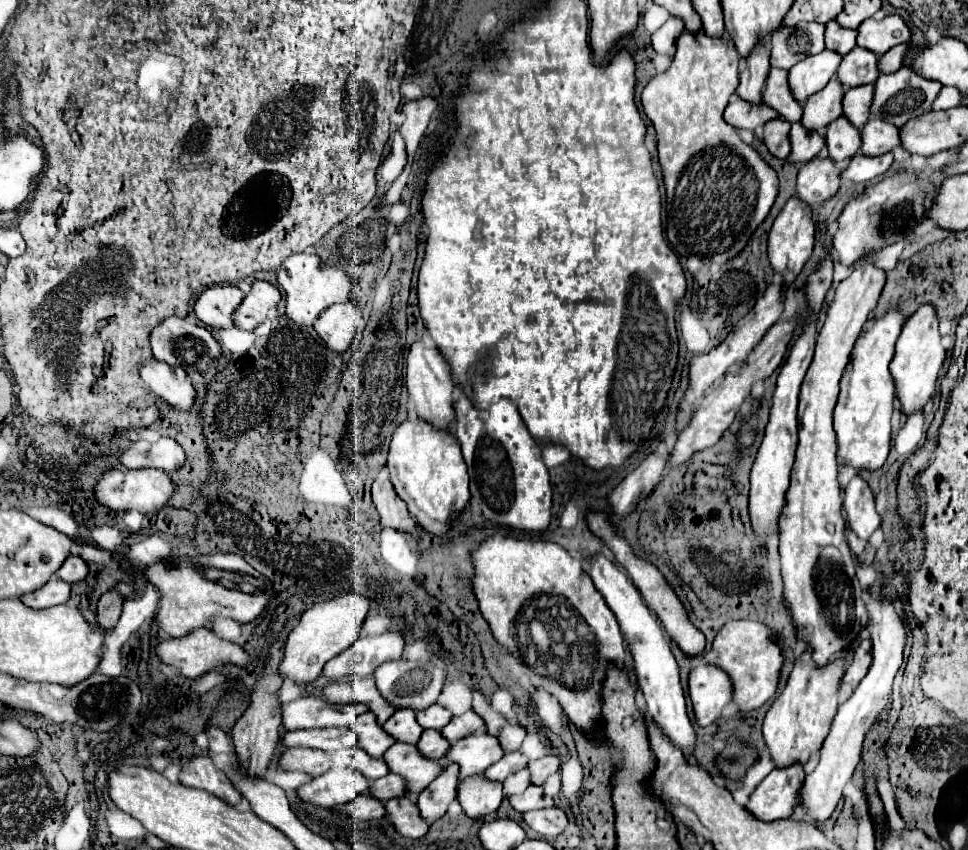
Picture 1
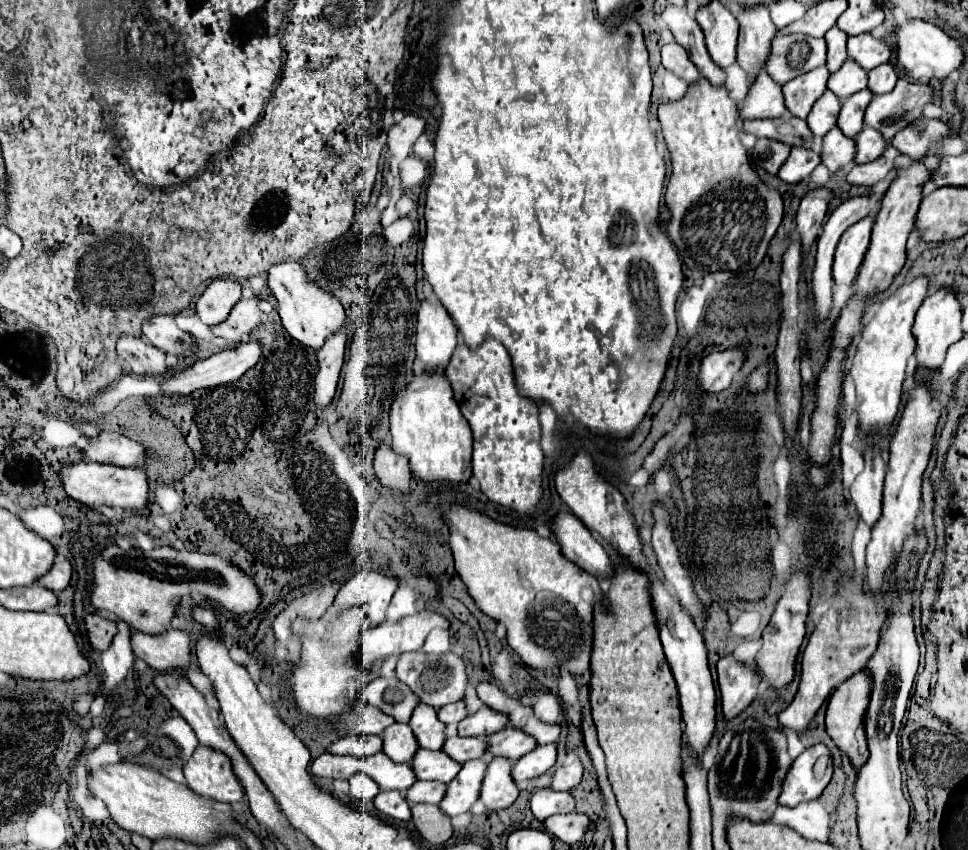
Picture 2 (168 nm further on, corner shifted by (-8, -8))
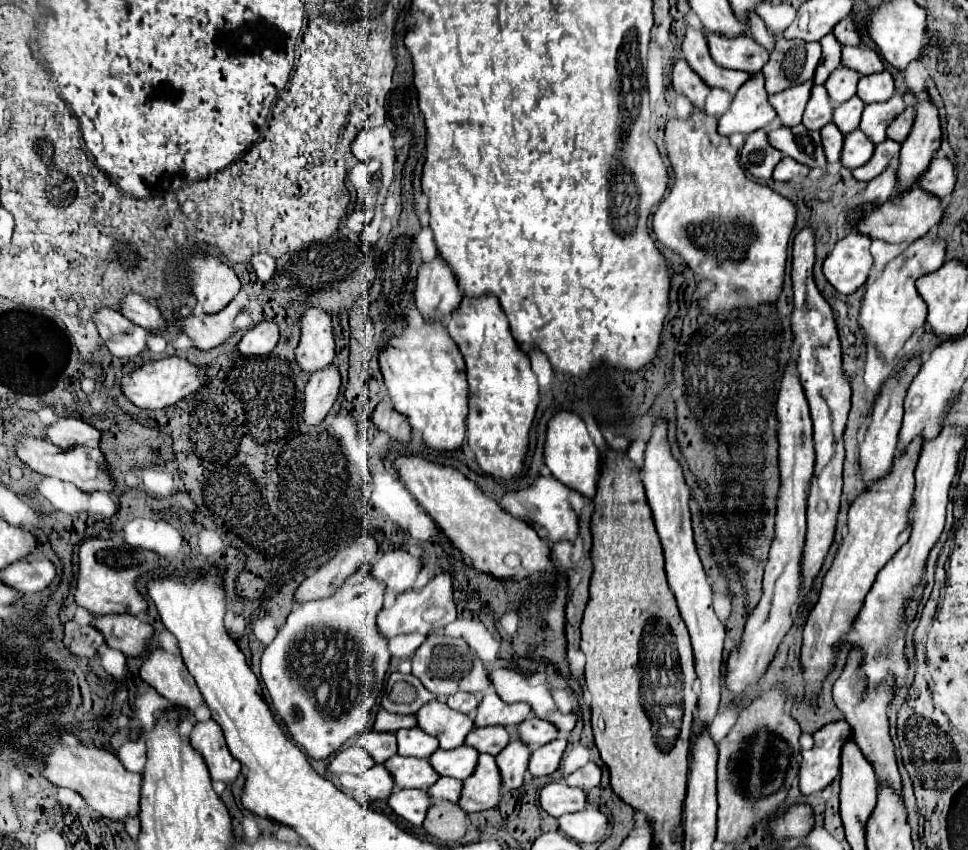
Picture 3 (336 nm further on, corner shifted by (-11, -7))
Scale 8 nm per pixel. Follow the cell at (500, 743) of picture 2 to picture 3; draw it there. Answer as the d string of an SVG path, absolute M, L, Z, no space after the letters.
M534 715L526 717L522 723L518 723L514 727L514 737L520 739L522 743L526 743L530 749L538 749L538 747L554 741L556 735L558 735L558 731L556 731L556 727L552 727L552 723L536 719Z

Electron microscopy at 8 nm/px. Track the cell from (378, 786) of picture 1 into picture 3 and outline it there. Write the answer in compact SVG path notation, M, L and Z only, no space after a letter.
M440 777L432 787L428 787L428 795L430 795L430 801L438 801L438 799L446 799L446 801L452 801L452 803L458 803L458 797L460 797L460 789L462 787L462 781L458 779L450 779L450 777Z

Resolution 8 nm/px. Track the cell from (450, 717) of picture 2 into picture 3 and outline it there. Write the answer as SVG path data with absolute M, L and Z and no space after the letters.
M460 691L460 693L454 693L454 695L448 697L448 707L454 709L454 711L460 711L464 715L472 715L478 707L478 701L472 693L462 693Z

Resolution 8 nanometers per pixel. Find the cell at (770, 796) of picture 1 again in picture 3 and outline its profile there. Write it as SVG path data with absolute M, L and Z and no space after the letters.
M846 721L828 723L814 733L814 747L802 751L800 763L800 791L812 795L826 789L840 773L840 747L842 739L850 737L850 725Z

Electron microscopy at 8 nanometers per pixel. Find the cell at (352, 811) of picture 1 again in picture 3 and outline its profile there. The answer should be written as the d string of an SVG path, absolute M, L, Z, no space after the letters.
M394 789L388 797L388 805L408 823L420 825L430 807L430 799L424 789Z

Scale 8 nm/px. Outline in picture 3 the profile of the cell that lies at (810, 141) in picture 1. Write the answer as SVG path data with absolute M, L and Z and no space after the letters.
M784 157L784 159L776 165L772 177L774 177L776 181L790 181L790 179L796 179L796 177L806 177L808 173L810 173L810 167L798 163L798 161L790 159L790 157Z

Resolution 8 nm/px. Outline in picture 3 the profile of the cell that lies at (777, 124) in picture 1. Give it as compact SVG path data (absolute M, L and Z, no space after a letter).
M758 129L746 137L744 149L740 151L742 165L758 179L770 179L774 167L782 159L782 151L770 147L766 139L766 129Z

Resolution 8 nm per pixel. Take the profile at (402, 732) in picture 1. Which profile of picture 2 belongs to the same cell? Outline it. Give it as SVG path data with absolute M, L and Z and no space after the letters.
M429 704L415 706L415 712L409 720L409 726L413 728L421 748L427 748L427 750L441 750L443 748L447 724L443 724L437 718L437 710L431 708Z

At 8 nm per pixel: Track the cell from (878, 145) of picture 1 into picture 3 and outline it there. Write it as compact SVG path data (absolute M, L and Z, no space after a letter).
M854 129L850 135L844 137L844 149L842 149L842 165L848 169L862 167L870 157L874 155L876 145L864 135L864 131Z

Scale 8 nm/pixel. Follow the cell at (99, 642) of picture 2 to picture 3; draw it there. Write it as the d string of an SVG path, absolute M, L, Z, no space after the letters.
M68 621L66 625L64 643L66 647L78 655L78 657L94 657L98 655L98 649L104 645L104 635L92 627L92 625L80 625L78 621Z

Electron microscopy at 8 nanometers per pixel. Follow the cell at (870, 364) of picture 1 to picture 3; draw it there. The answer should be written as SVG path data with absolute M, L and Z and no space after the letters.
M922 237L914 241L902 255L892 259L882 275L868 285L866 295L862 299L858 323L864 333L866 347L874 347L876 353L888 363L894 365L904 343L926 323L926 305L922 303L918 291L916 291L916 281L928 273L938 271L944 263L944 247L940 239L930 239Z

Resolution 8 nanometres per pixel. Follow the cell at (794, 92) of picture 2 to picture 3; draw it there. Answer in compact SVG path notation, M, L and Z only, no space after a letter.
M804 81L796 87L790 87L788 91L780 91L776 95L770 95L770 105L774 105L780 121L784 125L798 125L802 123L802 113L806 109L806 103L810 99L810 91L814 87L814 81Z

